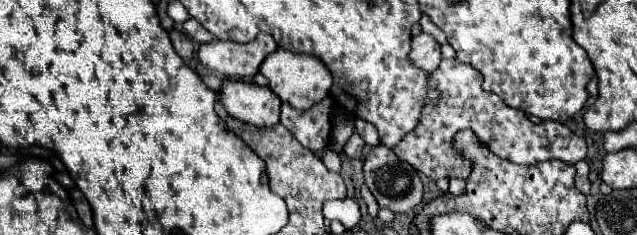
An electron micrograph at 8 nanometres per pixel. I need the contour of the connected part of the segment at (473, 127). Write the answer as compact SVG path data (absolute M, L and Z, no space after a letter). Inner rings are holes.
M444 59L440 67L428 75L428 87L440 91L440 97L422 107L418 127L402 137L394 147L394 153L434 181L440 177L470 177L471 163L454 149L454 135L464 129L474 131L480 143L484 143L494 155L518 165L532 165L534 161L544 159L576 165L586 157L584 139L574 135L564 123L532 123L522 111L506 105L498 95L484 91L482 75L458 59Z

